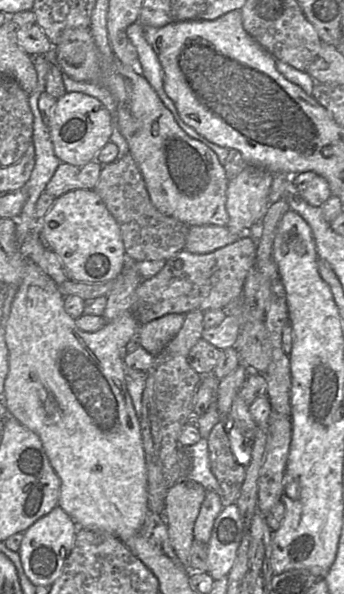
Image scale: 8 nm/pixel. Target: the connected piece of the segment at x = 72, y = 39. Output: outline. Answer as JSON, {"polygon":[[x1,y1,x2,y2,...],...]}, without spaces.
{"polygon":[[88,27,65,30,53,45,55,62,62,73,80,82,93,82,105,86,117,104,116,120,121,134,127,141,129,153,136,162,152,204,163,214,188,226,226,226,229,216,226,210,228,179,217,155,206,145,188,136,176,123,172,113,165,107,139,69,123,64,118,58,104,58]]}

